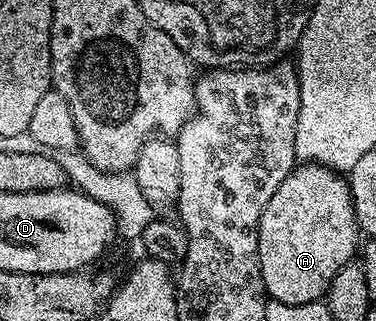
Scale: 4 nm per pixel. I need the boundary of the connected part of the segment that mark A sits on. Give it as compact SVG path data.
M320 163L294 166L279 189L275 189L271 201L267 201L263 217L259 217L259 265L266 296L272 302L283 305L307 305L324 300L331 281L335 281L335 273L339 273L343 265L354 262L359 251L357 235L359 228L348 178L342 172L323 167Z

